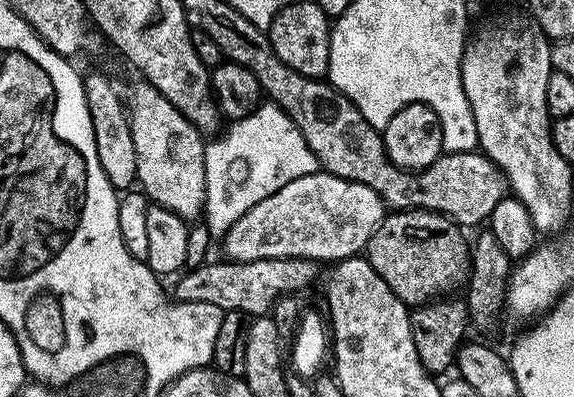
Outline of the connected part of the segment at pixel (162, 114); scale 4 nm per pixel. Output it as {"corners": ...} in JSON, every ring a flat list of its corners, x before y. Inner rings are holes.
{"corners":[[155,92,127,95,126,109,134,148,138,152,136,180,149,203,166,208,185,220,203,215,206,196,205,135,166,96]]}

